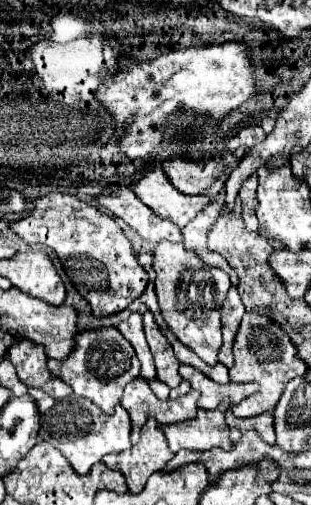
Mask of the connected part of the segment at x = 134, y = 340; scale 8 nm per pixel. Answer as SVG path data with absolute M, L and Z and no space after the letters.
M132 312L128 320L120 322L116 326L124 338L128 338L128 342L134 346L140 362L142 362L142 374L144 378L150 382L150 380L156 380L156 370L154 370L154 358L150 354L150 348L148 348L148 342L146 342L146 336L144 336L144 326L142 326L142 312Z

